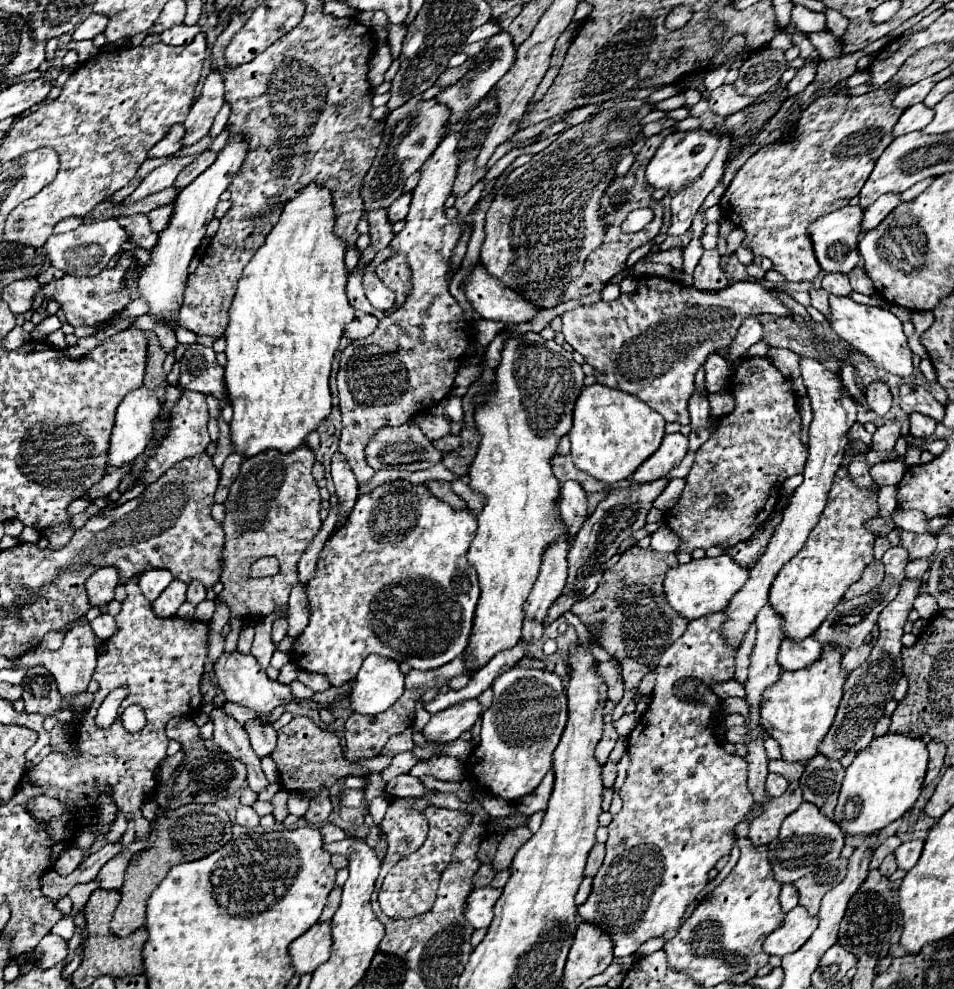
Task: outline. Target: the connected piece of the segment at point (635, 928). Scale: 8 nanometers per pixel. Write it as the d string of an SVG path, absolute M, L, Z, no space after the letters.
M722 612L714 614L714 616L704 616L704 618L698 618L698 620L690 620L688 622L688 628L686 632L662 654L660 658L660 664L658 664L658 678L656 678L656 688L652 692L652 702L648 706L648 710L642 714L638 726L630 732L628 736L628 752L630 752L630 768L628 768L628 776L626 776L626 782L624 786L620 788L620 798L624 802L622 810L612 818L610 826L608 826L608 840L606 840L606 858L604 858L604 864L602 868L598 870L598 874L594 876L594 884L592 884L592 892L588 896L588 900L584 904L578 906L578 918L582 922L588 922L588 924L594 924L602 930L606 930L614 942L614 956L630 956L634 954L646 940L650 938L656 938L656 936L662 936L666 930L676 930L680 928L682 920L684 920L684 914L686 914L686 908L696 902L700 898L700 892L706 888L708 884L708 872L714 868L714 864L726 856L732 848L732 836L728 834L728 830L732 830L740 820L746 818L746 814L750 812L754 800L750 798L750 792L746 788L746 762L744 758L736 756L736 754L726 754L718 740L714 738L714 728L716 728L716 720L712 718L712 712L708 706L704 704L694 704L694 702L682 702L678 700L674 694L672 694L672 684L684 676L694 676L698 680L702 680L708 688L712 682L720 682L720 680L730 680L734 678L734 656L736 656L736 650L730 648L722 636L720 636L720 626L722 622L726 620L726 616Z

